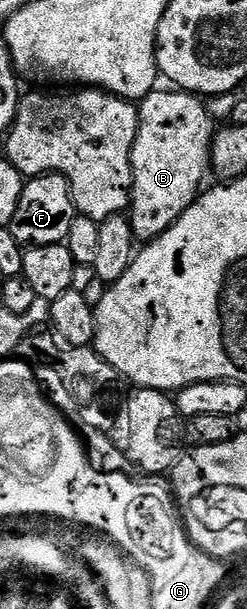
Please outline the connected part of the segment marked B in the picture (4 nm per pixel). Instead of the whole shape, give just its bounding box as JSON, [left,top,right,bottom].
[129,91,217,242]

